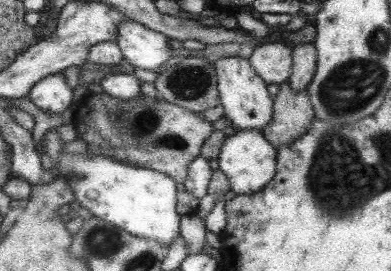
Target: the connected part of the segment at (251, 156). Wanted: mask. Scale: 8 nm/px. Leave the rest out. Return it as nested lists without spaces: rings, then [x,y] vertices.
[[[236,130],[222,140],[218,154],[218,169],[229,181],[236,195],[250,195],[260,191],[271,180],[276,169],[276,150],[258,130]]]

